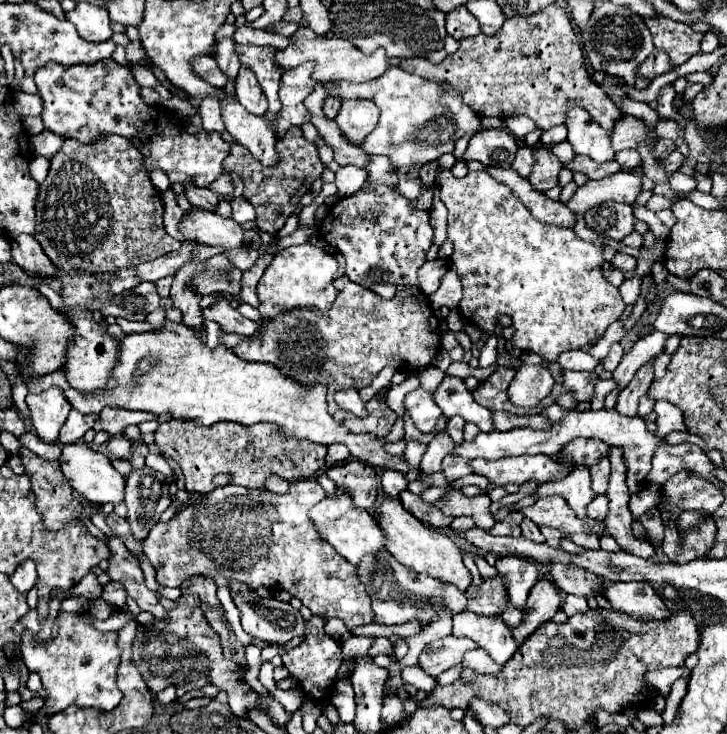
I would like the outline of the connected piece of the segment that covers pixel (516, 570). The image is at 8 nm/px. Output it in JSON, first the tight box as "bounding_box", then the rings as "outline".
{"bounding_box":[496,556,538,610],"outline":[[[504,556],[504,558],[498,558],[496,568],[508,580],[510,602],[518,610],[522,610],[530,588],[538,582],[538,568],[534,560],[524,558],[524,556]]]}

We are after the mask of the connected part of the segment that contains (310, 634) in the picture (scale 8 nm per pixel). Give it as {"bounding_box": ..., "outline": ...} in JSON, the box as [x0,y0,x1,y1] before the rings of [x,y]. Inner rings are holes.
{"bounding_box":[282,616,342,700],"outline":[[[314,616],[310,622],[306,622],[306,636],[304,636],[304,642],[296,648],[292,648],[288,654],[282,656],[282,662],[284,662],[284,668],[294,676],[298,678],[298,682],[304,686],[304,694],[310,698],[310,700],[322,700],[330,694],[332,690],[332,682],[334,682],[334,676],[342,664],[342,650],[340,650],[340,644],[330,638],[326,632],[324,632],[324,618],[318,618]]]}

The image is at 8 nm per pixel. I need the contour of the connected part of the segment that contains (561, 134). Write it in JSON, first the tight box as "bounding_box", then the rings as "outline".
{"bounding_box":[540,126,566,146],"outline":[[[554,126],[550,130],[544,130],[540,136],[540,144],[544,146],[554,146],[566,140],[566,128],[564,126]]]}

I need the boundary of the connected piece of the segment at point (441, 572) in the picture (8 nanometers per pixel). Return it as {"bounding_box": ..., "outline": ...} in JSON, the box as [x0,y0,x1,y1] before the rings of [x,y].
{"bounding_box":[378,494,472,590],"outline":[[[384,494],[382,502],[380,502],[378,524],[388,534],[388,552],[394,554],[394,558],[400,564],[412,568],[414,572],[428,574],[432,578],[450,582],[450,584],[454,584],[460,590],[466,590],[470,586],[472,576],[470,576],[470,572],[466,570],[466,566],[462,562],[460,548],[446,534],[424,526],[416,516],[412,516],[408,510],[404,510],[400,500],[390,498],[390,496]]]}

